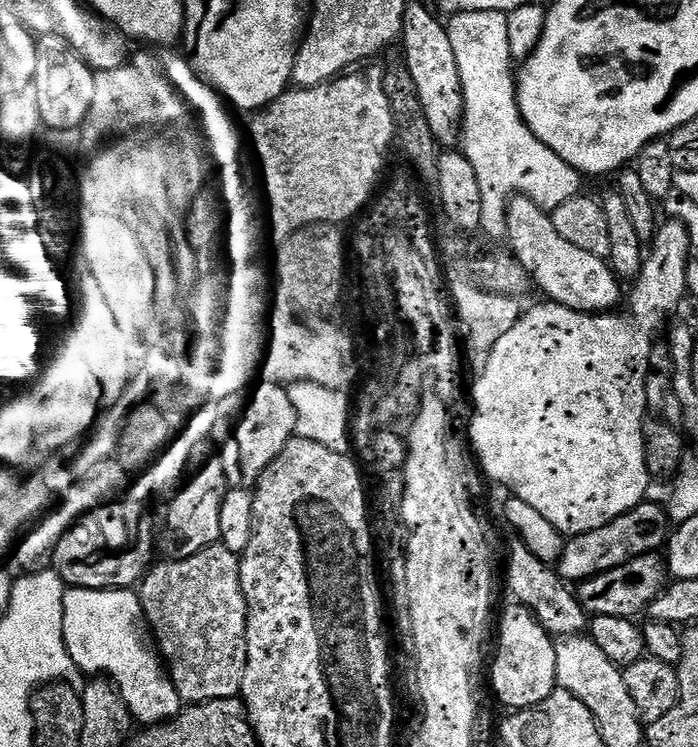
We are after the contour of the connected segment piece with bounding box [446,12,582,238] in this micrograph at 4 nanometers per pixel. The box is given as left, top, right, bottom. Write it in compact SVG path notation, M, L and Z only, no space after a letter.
M462 12L453 15L446 27L450 34L450 46L454 46L454 58L458 61L458 74L462 78L462 94L464 95L464 122L462 125L462 151L470 158L470 166L474 166L474 174L478 174L478 187L482 190L482 222L480 228L488 236L507 237L504 211L508 209L508 201L513 196L530 198L539 208L551 214L555 208L562 206L570 198L581 195L580 180L582 173L570 167L550 146L546 146L526 126L520 113L516 97L516 81L514 61L510 54L510 38L506 31L508 13L506 12Z

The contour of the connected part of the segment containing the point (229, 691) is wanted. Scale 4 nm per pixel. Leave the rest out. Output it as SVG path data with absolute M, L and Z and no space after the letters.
M216 543L193 556L172 558L169 561L169 564L157 563L149 568L148 575L138 585L138 595L155 647L166 665L168 675L172 677L172 684L178 690L181 701L188 706L204 704L207 700L239 697L248 661L248 607L242 594L240 557L230 554L224 544Z

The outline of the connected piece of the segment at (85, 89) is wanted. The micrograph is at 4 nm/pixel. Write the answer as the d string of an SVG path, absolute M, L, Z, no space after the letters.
M53 36L39 37L36 53L38 54L38 66L36 67L36 79L34 81L34 95L38 102L41 125L45 129L80 128L90 110L90 102L94 102L96 72L89 68L88 63L77 52L73 52L66 42L62 42Z

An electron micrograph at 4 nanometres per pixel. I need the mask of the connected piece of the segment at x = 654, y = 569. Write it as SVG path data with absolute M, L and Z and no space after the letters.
M659 553L638 555L627 560L614 570L601 572L588 580L581 581L575 589L575 596L587 615L636 618L652 604L658 593L662 592L668 580L667 569Z

